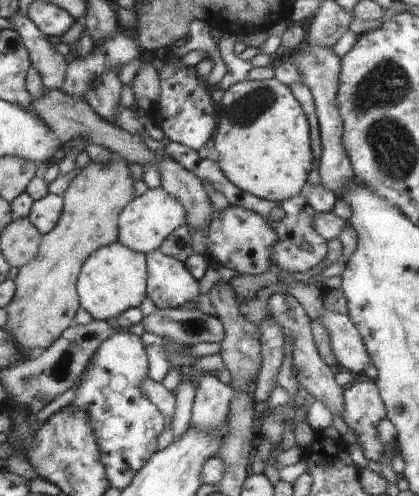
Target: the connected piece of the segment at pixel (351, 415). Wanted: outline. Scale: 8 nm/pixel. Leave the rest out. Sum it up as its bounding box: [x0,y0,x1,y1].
[344,378,386,462]

